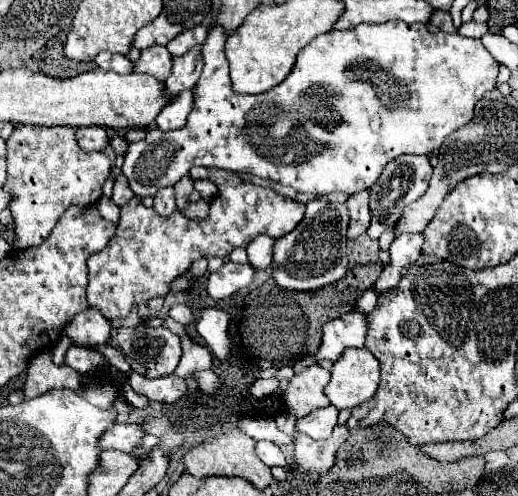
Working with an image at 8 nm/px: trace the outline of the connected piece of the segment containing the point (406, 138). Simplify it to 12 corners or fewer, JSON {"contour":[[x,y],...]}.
{"contour":[[359,24],[233,92],[209,30],[185,128],[129,144],[133,194],[193,166],[369,190],[473,118],[479,38]]}

